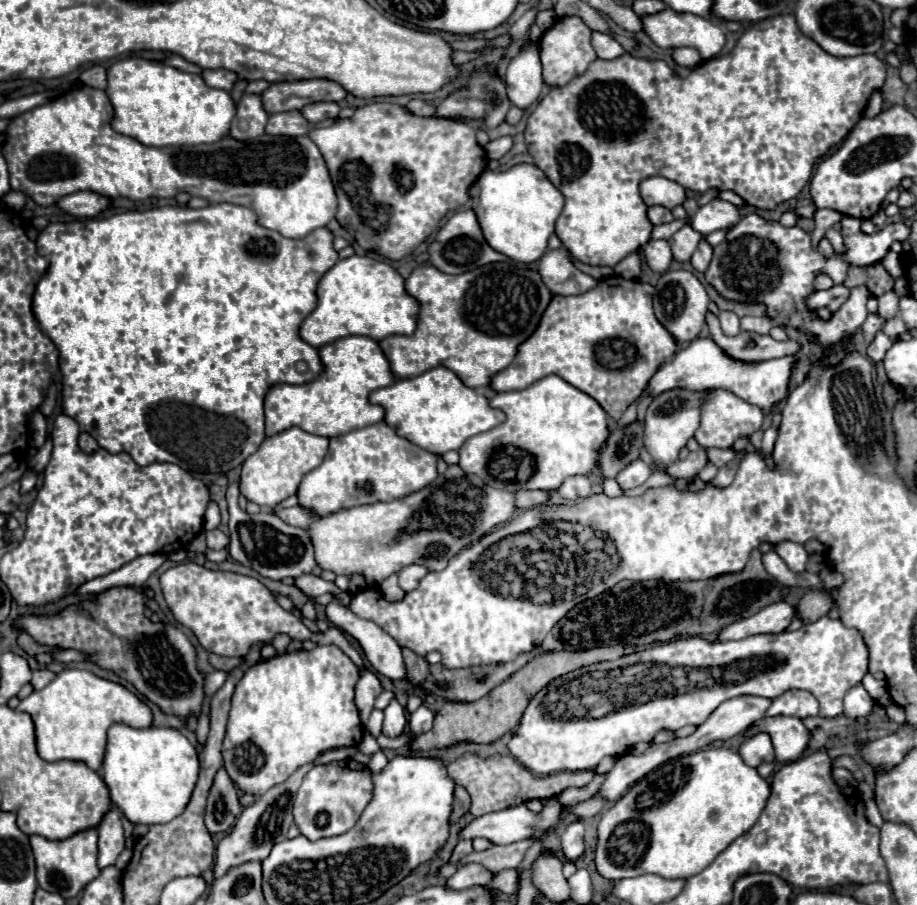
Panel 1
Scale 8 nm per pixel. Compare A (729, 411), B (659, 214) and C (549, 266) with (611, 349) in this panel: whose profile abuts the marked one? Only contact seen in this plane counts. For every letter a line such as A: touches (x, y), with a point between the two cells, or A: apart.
A: apart
B: apart
C: touches (578, 294)

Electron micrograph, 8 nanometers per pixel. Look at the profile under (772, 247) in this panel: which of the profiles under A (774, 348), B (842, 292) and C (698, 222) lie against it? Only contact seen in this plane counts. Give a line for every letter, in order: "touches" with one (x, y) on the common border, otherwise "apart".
A: touches (754, 332)
B: touches (805, 302)
C: touches (734, 223)

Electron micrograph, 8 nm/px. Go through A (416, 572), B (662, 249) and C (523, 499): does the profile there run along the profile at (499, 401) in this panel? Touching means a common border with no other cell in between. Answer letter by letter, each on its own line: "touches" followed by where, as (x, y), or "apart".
A: apart
B: apart
C: touches (534, 489)

